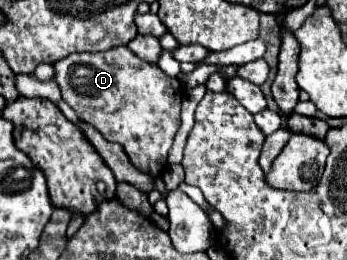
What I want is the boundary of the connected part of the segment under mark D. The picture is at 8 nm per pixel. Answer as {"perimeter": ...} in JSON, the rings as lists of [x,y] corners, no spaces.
{"perimeter":[[[115,47],[103,53],[73,53],[55,63],[55,81],[61,89],[63,101],[71,105],[71,109],[101,131],[109,141],[119,143],[131,163],[151,177],[159,177],[167,165],[167,153],[173,145],[173,137],[181,125],[181,101],[185,95],[185,87],[177,77],[165,75],[157,65],[149,65],[139,59],[127,47]]]}

